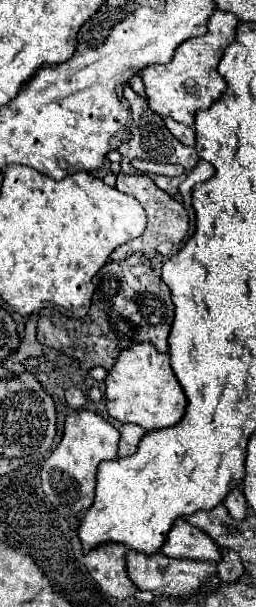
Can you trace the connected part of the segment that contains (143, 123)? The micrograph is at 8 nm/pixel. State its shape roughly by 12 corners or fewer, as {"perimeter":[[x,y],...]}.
{"perimeter":[[131,86],[131,138],[117,148],[121,172],[135,174],[133,158],[181,164],[199,162],[195,148],[179,144],[163,118]]}

